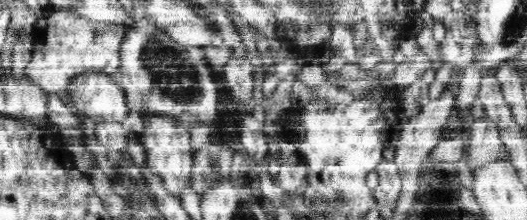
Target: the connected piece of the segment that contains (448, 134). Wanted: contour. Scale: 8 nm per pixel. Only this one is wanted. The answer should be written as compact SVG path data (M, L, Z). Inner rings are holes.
M460 88L457 95L452 94L452 99L454 99L454 107L450 109L450 117L448 121L444 123L442 127L442 141L446 139L456 139L456 137L464 137L466 133L470 133L470 143L472 143L472 125L476 121L484 121L489 119L488 114L485 113L484 107L480 105L478 101L478 93L474 97L474 101L466 107L460 107L458 105L458 95L460 95ZM466 129L468 129L466 131Z

